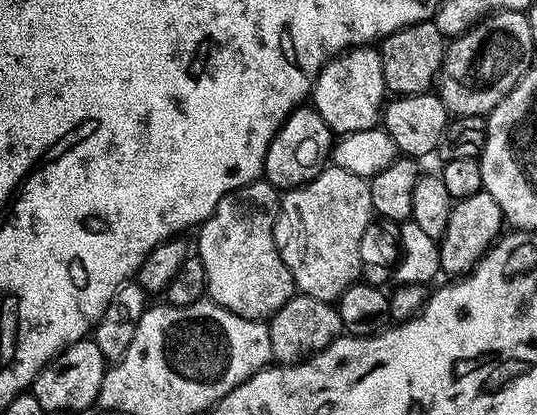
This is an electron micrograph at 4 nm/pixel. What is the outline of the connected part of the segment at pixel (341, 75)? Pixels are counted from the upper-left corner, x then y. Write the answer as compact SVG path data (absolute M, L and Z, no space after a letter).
M364 44L347 48L320 66L319 75L316 76L315 84L311 87L309 102L321 116L321 120L325 120L327 127L336 135L342 136L349 132L376 129L385 105L383 94L387 93L388 88L383 79L383 61L378 49L374 45Z

